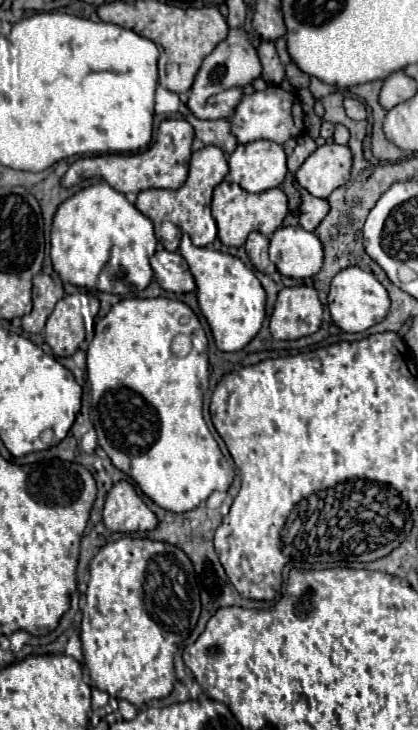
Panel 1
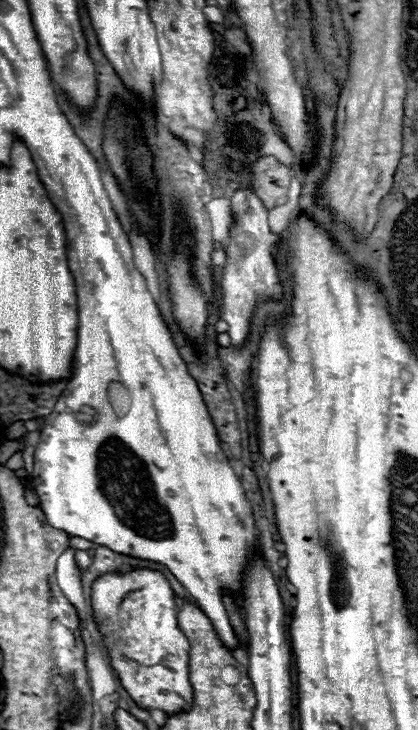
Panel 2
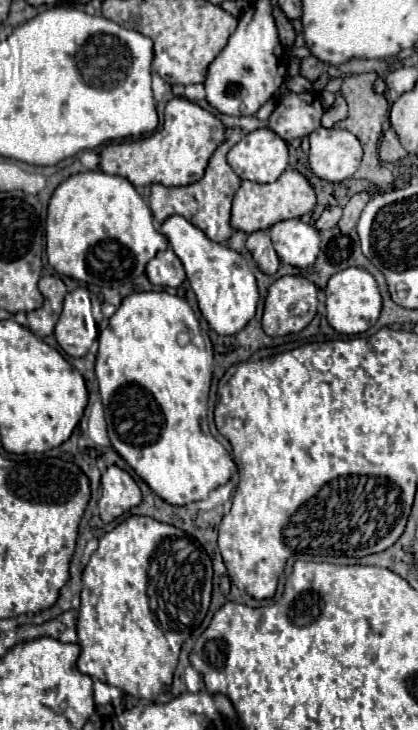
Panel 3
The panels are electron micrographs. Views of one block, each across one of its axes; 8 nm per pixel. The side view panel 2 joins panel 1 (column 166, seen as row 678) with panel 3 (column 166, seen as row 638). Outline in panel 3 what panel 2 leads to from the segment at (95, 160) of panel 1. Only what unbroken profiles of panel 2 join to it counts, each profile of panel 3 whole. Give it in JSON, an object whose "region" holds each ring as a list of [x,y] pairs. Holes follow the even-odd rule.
{"region":[[[172,98],[166,104],[166,116],[164,116],[164,126],[162,130],[140,138],[132,142],[120,142],[120,144],[110,144],[100,150],[100,170],[106,174],[116,174],[126,178],[134,186],[150,186],[150,184],[164,184],[164,186],[186,186],[202,178],[206,164],[212,156],[212,152],[218,148],[218,144],[224,140],[224,126],[220,120],[210,114],[208,110],[200,108],[198,104],[186,100],[186,98]]]}

